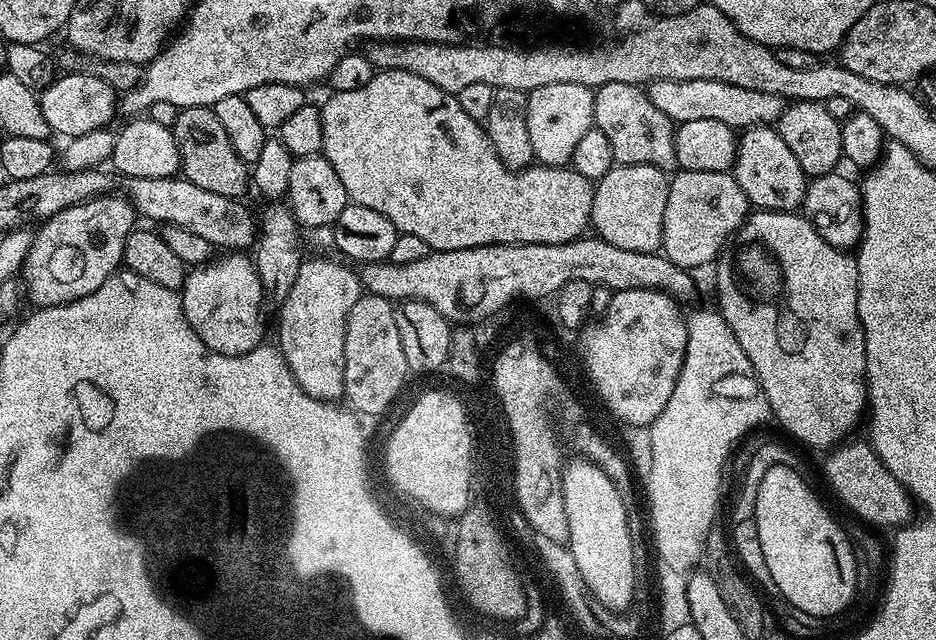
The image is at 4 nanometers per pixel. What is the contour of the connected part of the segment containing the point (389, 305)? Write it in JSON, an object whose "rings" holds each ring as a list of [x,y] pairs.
{"rings":[[[361,294],[358,302],[354,302],[354,306],[350,306],[350,314],[346,318],[343,399],[349,400],[347,403],[350,405],[351,411],[361,417],[382,415],[399,398],[404,383],[407,382],[408,376],[410,377],[406,353],[402,351],[402,337],[398,335],[398,322],[394,322],[395,313],[393,301],[381,296]]]}

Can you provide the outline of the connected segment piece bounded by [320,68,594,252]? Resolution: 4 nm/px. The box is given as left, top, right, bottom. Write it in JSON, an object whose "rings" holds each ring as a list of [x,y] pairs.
{"rings":[[[385,68],[373,71],[370,82],[366,82],[366,86],[358,86],[358,90],[332,92],[329,97],[320,108],[322,155],[328,159],[330,166],[334,166],[338,178],[342,178],[342,186],[346,186],[349,201],[353,204],[370,206],[370,210],[378,210],[378,214],[386,214],[386,218],[390,218],[390,222],[396,227],[397,233],[405,232],[414,234],[414,238],[422,238],[422,242],[426,242],[429,249],[434,252],[466,250],[487,244],[561,244],[585,235],[592,218],[593,181],[582,178],[582,174],[578,174],[570,166],[553,166],[536,162],[519,170],[508,168],[498,158],[481,121],[470,118],[470,114],[466,114],[466,110],[458,106],[455,95],[446,90],[438,90],[434,82],[426,82],[426,78],[418,78],[418,74],[410,74],[406,70]]]}

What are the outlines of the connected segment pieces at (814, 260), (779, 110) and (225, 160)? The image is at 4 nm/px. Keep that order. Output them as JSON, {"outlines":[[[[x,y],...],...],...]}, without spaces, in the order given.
{"outlines":[[[[756,210],[749,215],[735,236],[728,241],[723,252],[716,257],[716,304],[720,316],[728,323],[734,338],[738,338],[738,346],[746,354],[750,366],[756,372],[758,382],[764,391],[768,403],[768,411],[796,440],[809,444],[812,448],[831,449],[845,438],[851,437],[856,423],[861,423],[868,407],[868,385],[864,379],[866,370],[866,342],[862,322],[858,318],[858,266],[855,255],[851,251],[835,248],[818,234],[818,230],[808,221],[807,216],[796,212],[765,212]]],[[[698,78],[690,82],[653,80],[646,91],[650,102],[658,106],[676,124],[695,122],[701,118],[714,118],[714,122],[726,122],[734,130],[757,128],[759,124],[775,125],[783,114],[786,100],[778,94],[762,94],[762,90],[746,90],[742,86],[730,86],[730,82],[710,82]]],[[[182,108],[172,127],[174,138],[178,142],[180,172],[183,179],[210,190],[213,194],[243,197],[243,192],[250,188],[250,168],[230,146],[230,137],[222,130],[212,108]]]]}

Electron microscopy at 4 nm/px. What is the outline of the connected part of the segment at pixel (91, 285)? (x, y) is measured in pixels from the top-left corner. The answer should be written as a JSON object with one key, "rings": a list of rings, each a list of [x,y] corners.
{"rings":[[[112,194],[96,196],[84,204],[70,206],[35,229],[28,257],[24,260],[22,279],[27,299],[31,303],[33,300],[36,308],[53,308],[86,298],[86,294],[98,290],[98,286],[102,286],[102,282],[106,282],[106,278],[110,278],[121,267],[126,238],[137,227],[138,213],[127,199],[115,200],[114,197]]]}

